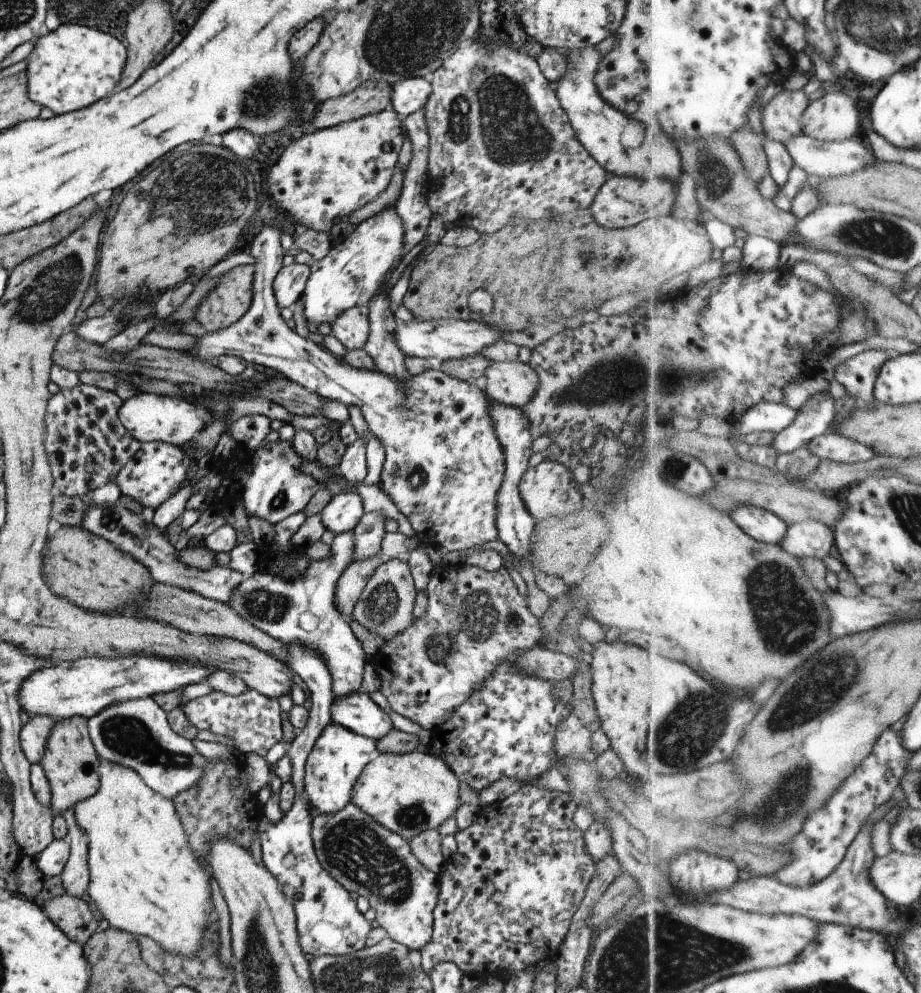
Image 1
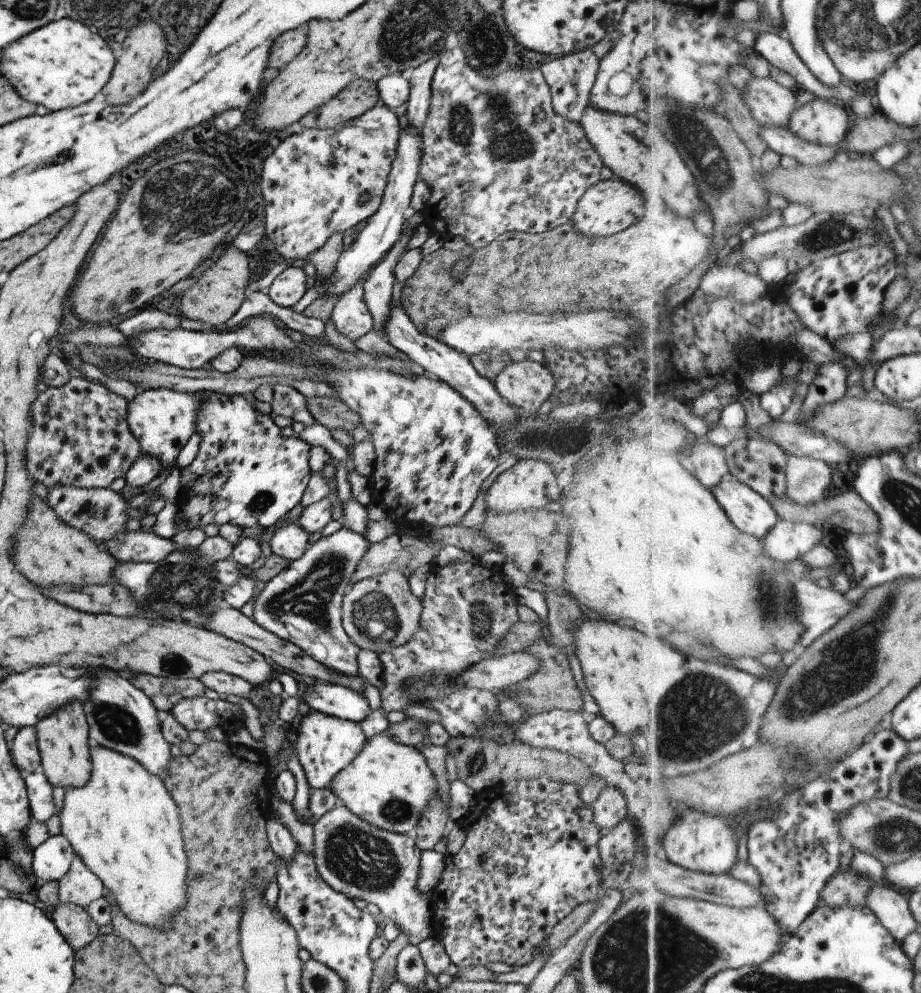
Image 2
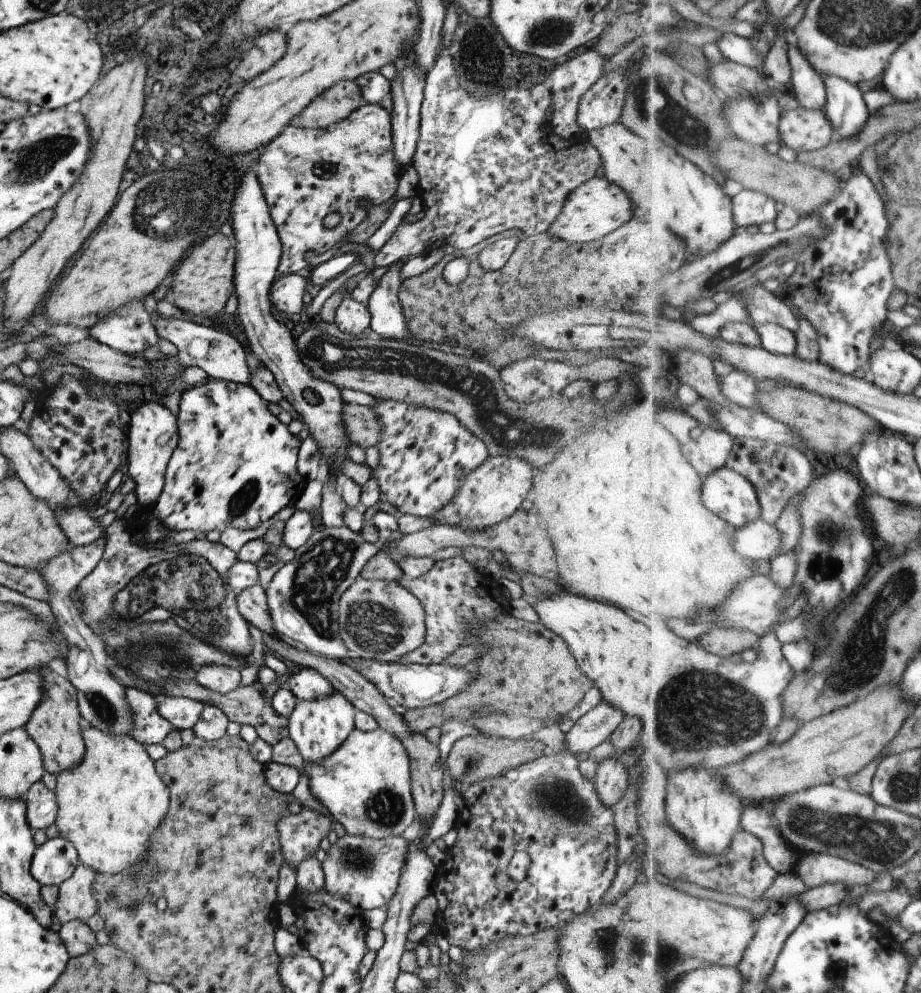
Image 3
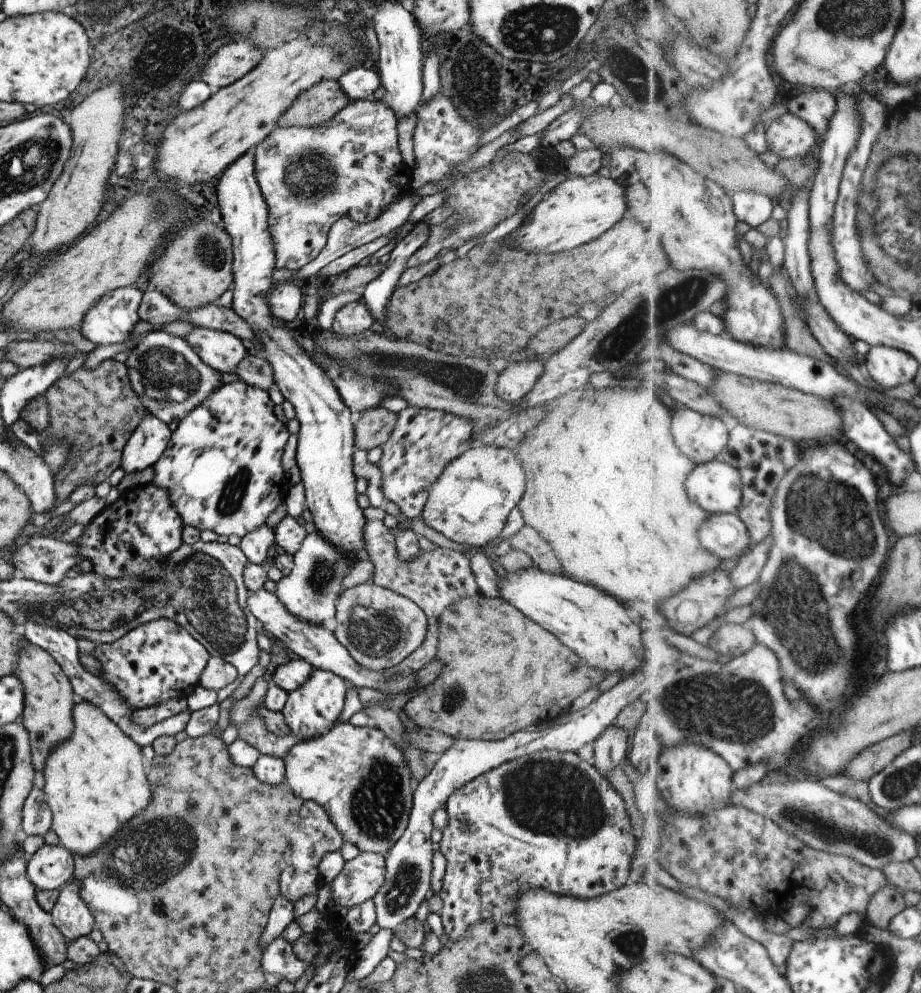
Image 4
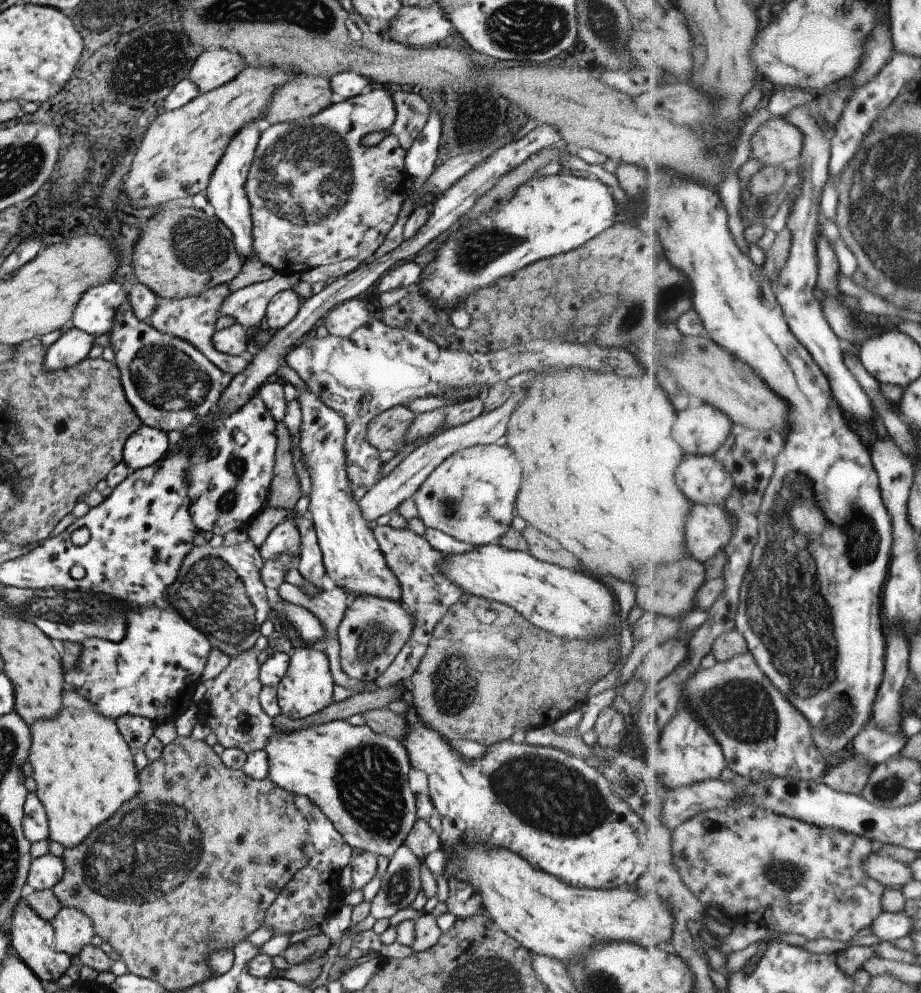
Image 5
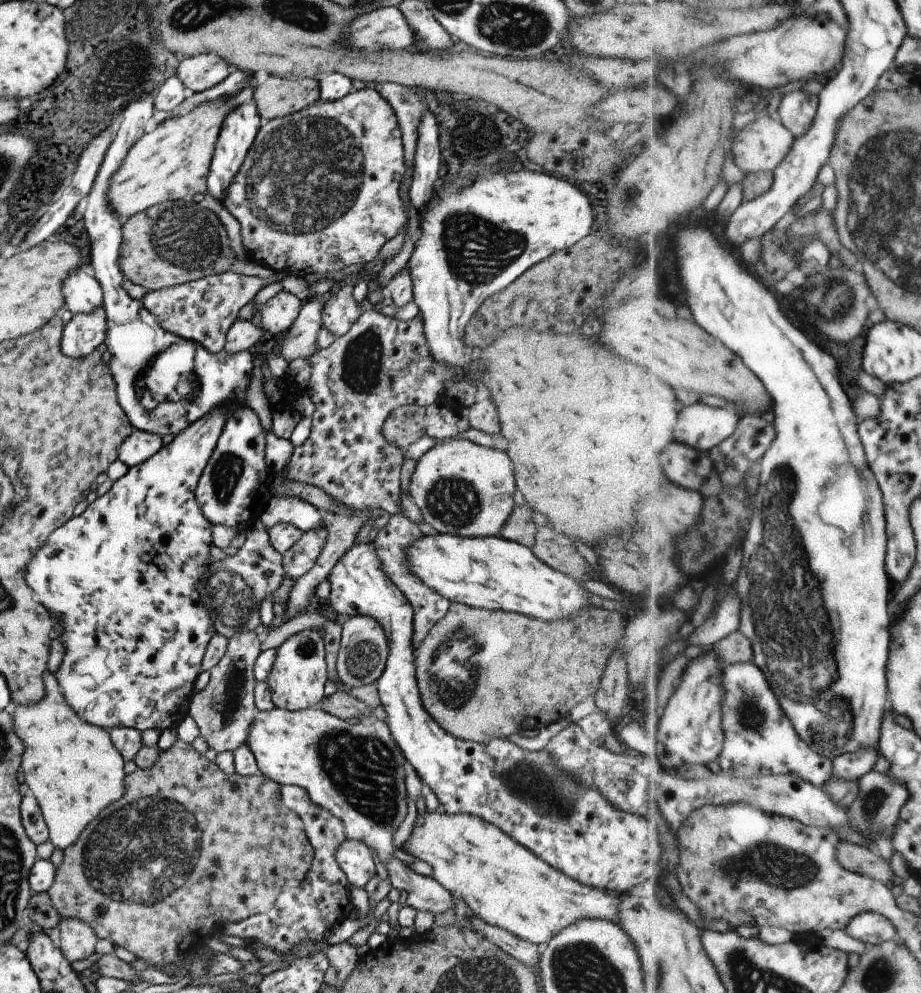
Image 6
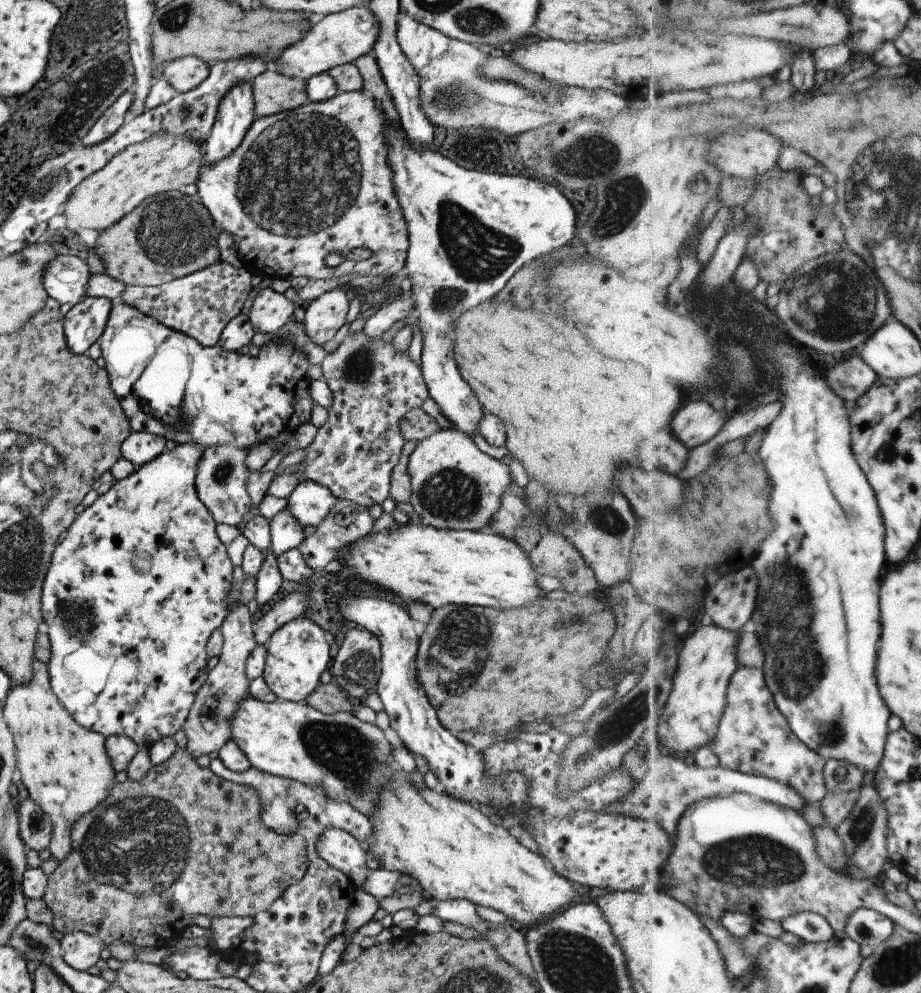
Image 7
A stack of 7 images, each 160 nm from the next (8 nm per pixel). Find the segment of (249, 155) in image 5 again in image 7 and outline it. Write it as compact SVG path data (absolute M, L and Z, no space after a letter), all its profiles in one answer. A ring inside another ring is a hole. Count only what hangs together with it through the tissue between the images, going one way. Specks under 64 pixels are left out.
M242 82L229 88L219 101L209 136L205 140L207 163L213 164L231 154L255 118L250 85Z

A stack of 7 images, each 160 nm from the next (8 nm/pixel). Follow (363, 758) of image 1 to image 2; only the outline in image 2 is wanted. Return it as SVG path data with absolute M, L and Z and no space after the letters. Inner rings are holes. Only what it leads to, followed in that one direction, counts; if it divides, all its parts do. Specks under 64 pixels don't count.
M311 710L298 717L292 730L290 738L294 744L294 753L311 789L328 789L334 774L345 768L356 757L366 741L356 722Z

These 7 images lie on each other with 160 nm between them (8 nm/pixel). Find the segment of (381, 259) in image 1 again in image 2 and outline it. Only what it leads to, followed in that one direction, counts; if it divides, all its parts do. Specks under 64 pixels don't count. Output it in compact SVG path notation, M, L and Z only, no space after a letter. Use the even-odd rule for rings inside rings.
M408 124L398 132L395 154L390 164L390 171L386 176L381 204L368 218L365 226L353 235L353 242L341 251L334 271L328 278L325 278L325 280L331 278L333 286L327 290L328 293L324 296L341 297L345 291L350 290L361 274L367 272L369 266L381 258L381 254L389 250L394 242L397 242L399 235L401 235L401 225L409 213L408 204L413 184L419 179L418 166L421 153L422 136L417 129Z

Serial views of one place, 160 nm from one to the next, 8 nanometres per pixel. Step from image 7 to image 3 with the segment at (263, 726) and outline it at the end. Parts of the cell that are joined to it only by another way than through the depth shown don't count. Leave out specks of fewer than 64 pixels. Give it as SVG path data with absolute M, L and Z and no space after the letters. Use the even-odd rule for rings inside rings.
M355 728L339 746L325 758L315 762L304 761L302 772L307 777L308 792L327 810L330 818L343 826L347 835L381 839L397 836L415 820L417 814L410 794L410 770L408 756L403 745L381 729L360 731Z

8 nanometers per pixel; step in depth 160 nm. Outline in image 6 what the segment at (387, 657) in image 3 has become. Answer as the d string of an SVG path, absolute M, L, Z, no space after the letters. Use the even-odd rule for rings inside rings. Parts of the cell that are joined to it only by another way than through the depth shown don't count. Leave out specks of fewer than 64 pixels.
M361 615L345 618L341 622L340 643L334 666L338 680L347 689L375 682L383 670L387 651L386 634L376 620Z

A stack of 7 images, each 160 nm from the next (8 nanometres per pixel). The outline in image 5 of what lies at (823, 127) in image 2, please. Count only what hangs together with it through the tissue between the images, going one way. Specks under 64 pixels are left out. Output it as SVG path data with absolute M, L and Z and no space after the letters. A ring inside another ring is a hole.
M772 117L750 138L750 155L763 167L794 165L804 147L804 134L785 118Z

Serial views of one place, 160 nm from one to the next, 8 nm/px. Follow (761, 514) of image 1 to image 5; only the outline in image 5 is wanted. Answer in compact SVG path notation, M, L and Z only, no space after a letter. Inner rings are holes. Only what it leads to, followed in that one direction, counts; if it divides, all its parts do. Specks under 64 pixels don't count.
M686 454L675 473L678 485L693 503L724 506L734 478L715 455Z

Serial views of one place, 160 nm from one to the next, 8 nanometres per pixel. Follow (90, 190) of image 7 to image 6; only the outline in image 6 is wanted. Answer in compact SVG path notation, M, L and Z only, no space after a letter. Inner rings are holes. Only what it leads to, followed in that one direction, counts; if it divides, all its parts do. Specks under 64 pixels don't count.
M234 97L231 99L220 99L212 103L203 103L190 110L187 114L167 119L159 123L153 131L146 134L143 133L143 136L126 150L120 165L109 177L106 188L106 204L110 210L117 217L129 218L157 203L190 198L197 192L205 194L206 174L208 173L208 166L218 130L221 128L225 115L235 105Z

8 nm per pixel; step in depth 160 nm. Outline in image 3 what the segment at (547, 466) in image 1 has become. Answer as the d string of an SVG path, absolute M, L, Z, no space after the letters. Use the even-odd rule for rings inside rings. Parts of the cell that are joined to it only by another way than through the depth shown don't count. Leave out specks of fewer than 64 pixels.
M487 456L486 461L470 470L458 482L456 493L430 517L435 525L460 527L468 531L482 531L497 526L502 520L519 509L532 487L533 468L519 457Z

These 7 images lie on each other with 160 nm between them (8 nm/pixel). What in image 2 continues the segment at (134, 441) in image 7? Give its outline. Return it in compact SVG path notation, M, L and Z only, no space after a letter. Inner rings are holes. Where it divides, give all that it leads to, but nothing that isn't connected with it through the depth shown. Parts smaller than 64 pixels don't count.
M149 389L132 398L127 405L126 421L140 452L160 459L162 470L175 463L179 450L194 433L194 416L199 403L198 394L176 393L167 389Z

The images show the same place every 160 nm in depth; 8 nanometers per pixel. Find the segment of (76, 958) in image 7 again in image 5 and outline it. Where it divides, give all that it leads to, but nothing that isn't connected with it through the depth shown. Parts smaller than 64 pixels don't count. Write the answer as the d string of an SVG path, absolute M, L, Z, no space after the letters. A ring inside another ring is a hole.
M60 907L49 924L52 926L54 951L70 957L78 955L95 935L87 915L74 908Z

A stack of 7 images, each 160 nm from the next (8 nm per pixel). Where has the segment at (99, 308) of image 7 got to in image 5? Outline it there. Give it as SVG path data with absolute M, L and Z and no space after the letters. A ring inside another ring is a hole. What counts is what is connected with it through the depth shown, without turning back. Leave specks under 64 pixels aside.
M66 328L60 336L42 351L44 367L48 371L73 366L81 362L91 350L95 336L78 328Z

